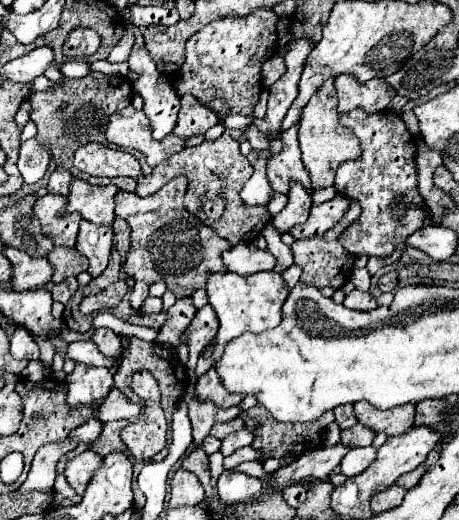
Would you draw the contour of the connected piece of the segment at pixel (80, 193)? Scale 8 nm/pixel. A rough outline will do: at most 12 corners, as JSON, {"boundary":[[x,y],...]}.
{"boundary":[[73,178],[69,212],[97,226],[115,222],[119,188]]}

